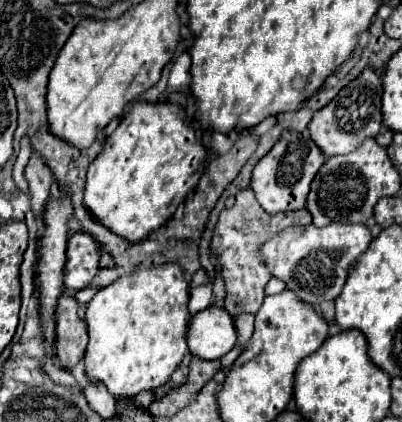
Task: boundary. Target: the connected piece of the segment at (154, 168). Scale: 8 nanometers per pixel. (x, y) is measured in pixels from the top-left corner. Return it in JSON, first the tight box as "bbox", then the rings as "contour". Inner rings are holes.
{"bbox":[84,101,210,243],"contour":[[[138,101],[88,167],[84,205],[116,235],[136,243],[172,219],[176,209],[198,187],[210,159],[210,147],[198,141],[196,129],[186,121],[186,111],[180,105]]]}

